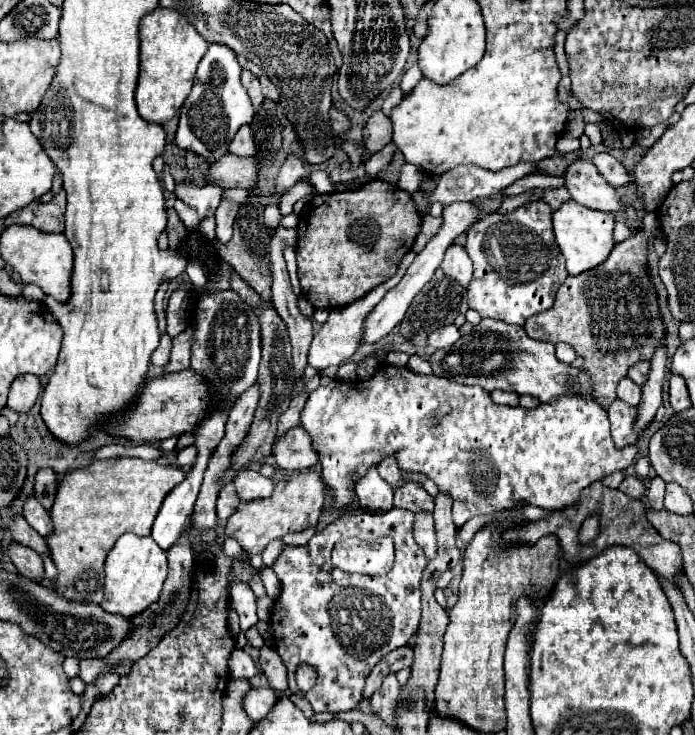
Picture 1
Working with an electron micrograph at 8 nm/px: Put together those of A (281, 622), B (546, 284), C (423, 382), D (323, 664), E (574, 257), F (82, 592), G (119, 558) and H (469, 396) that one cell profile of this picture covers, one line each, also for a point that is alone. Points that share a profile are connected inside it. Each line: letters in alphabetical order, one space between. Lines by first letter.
A D
B
C H
E
F
G

